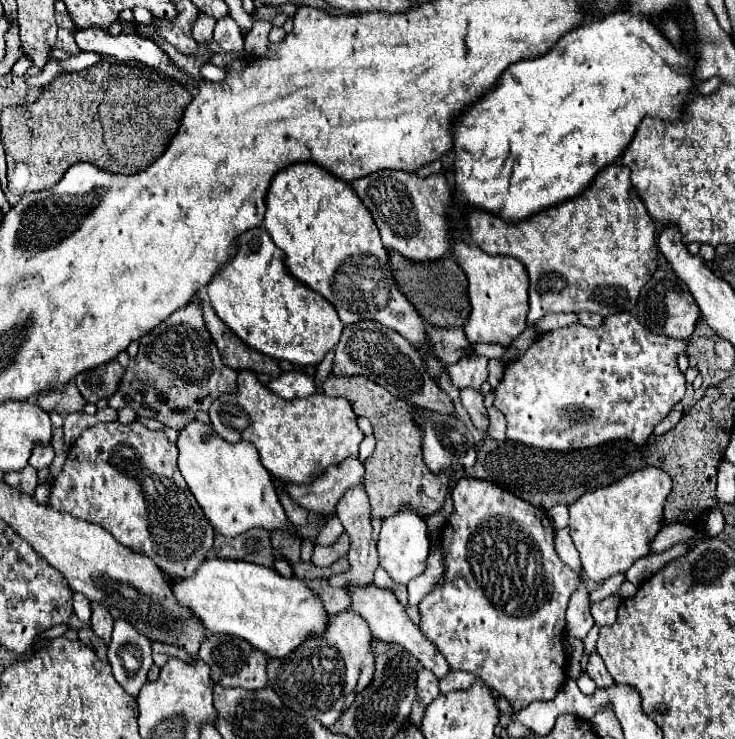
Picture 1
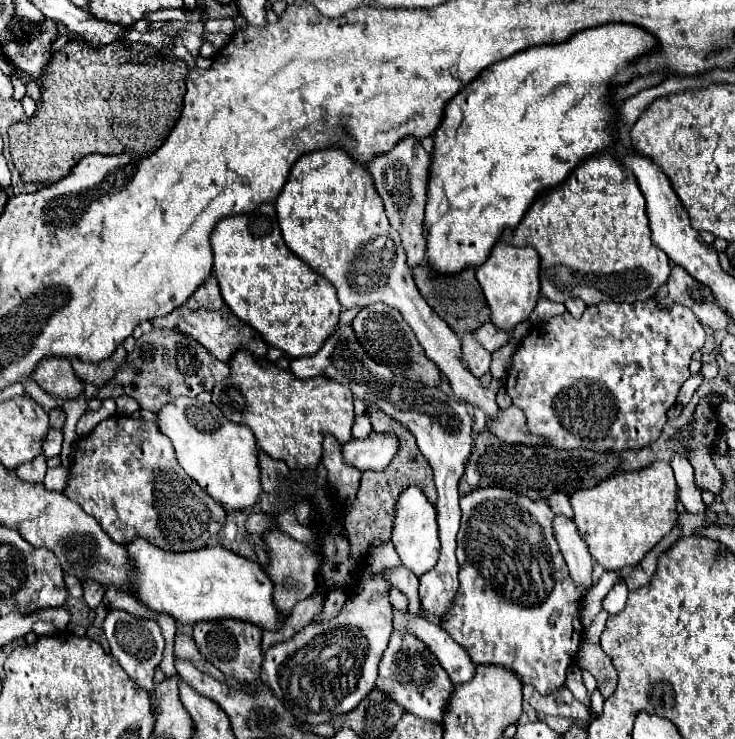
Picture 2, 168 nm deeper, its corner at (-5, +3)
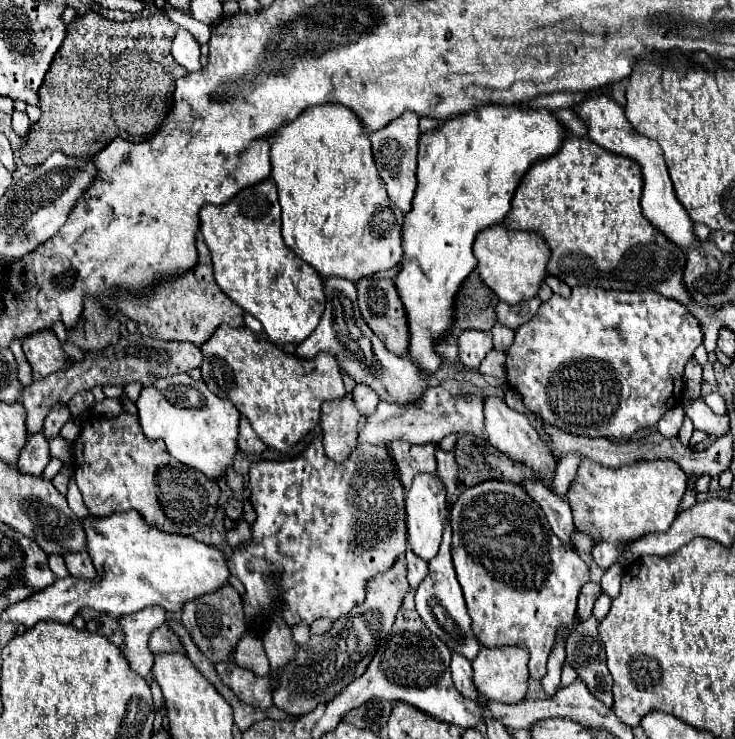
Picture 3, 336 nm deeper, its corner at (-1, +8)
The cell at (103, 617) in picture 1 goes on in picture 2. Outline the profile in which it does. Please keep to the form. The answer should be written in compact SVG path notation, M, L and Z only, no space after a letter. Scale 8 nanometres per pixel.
M82 580L82 588L84 588L84 600L90 606L90 610L94 612L96 606L100 606L100 602L102 602L104 586L98 580Z

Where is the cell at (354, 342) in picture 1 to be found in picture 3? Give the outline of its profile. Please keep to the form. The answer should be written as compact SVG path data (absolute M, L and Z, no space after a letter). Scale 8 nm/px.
M364 277L358 287L358 307L368 323L372 327L372 333L384 343L384 347L398 355L398 357L408 357L408 345L410 345L410 327L408 327L408 317L404 311L404 305L400 303L398 289L392 279L374 279L374 277Z

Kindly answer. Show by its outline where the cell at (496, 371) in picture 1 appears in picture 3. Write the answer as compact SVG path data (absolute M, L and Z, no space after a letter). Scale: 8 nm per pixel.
M538 297L528 299L524 303L518 305L508 305L508 303L498 303L496 307L496 321L512 331L516 331L520 325L524 325L526 321L532 319L532 315L536 315L538 307L542 305L542 301Z

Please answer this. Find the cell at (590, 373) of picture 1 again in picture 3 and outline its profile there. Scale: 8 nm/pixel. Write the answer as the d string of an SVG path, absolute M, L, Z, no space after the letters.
M574 287L570 299L552 295L528 323L516 329L516 339L506 351L506 381L522 395L532 413L542 415L550 425L556 423L566 433L628 441L636 431L656 427L662 415L682 401L684 365L700 343L700 323L674 299L654 291L628 293Z

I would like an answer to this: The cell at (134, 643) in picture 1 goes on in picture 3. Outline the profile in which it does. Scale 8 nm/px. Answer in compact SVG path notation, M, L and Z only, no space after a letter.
M148 607L132 615L122 615L118 619L120 631L124 633L122 655L130 669L144 679L150 679L154 665L154 653L150 651L150 635L166 623L166 611L162 607Z

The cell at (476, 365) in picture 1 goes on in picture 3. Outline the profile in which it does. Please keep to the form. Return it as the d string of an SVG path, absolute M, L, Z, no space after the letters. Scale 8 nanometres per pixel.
M464 331L460 333L458 343L460 361L470 369L478 369L484 357L492 351L492 335L484 331Z

